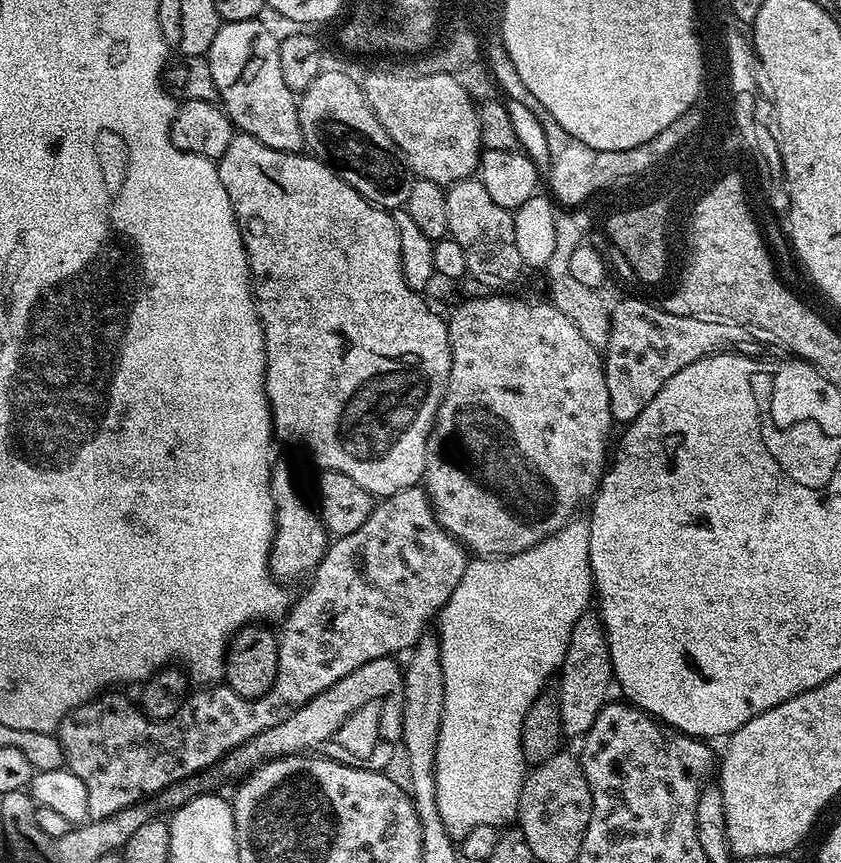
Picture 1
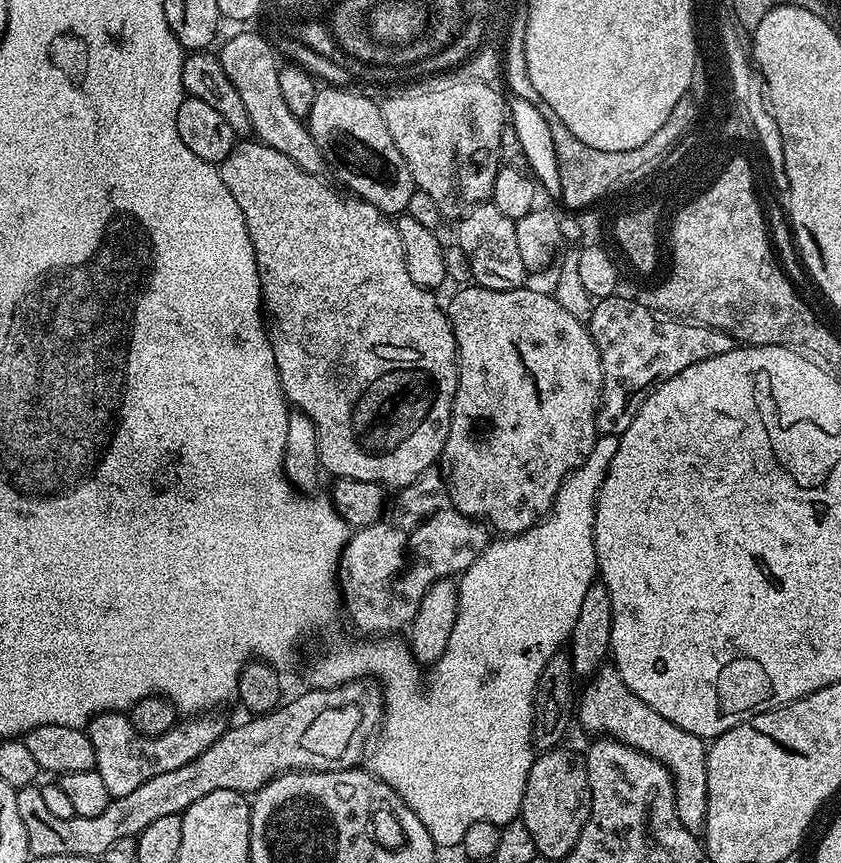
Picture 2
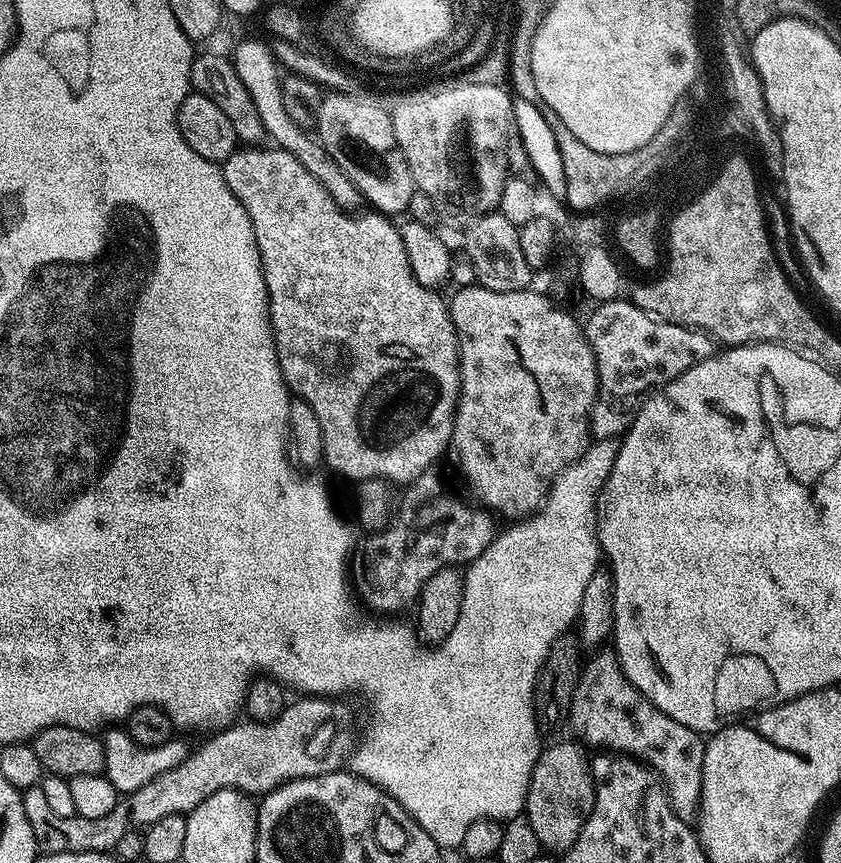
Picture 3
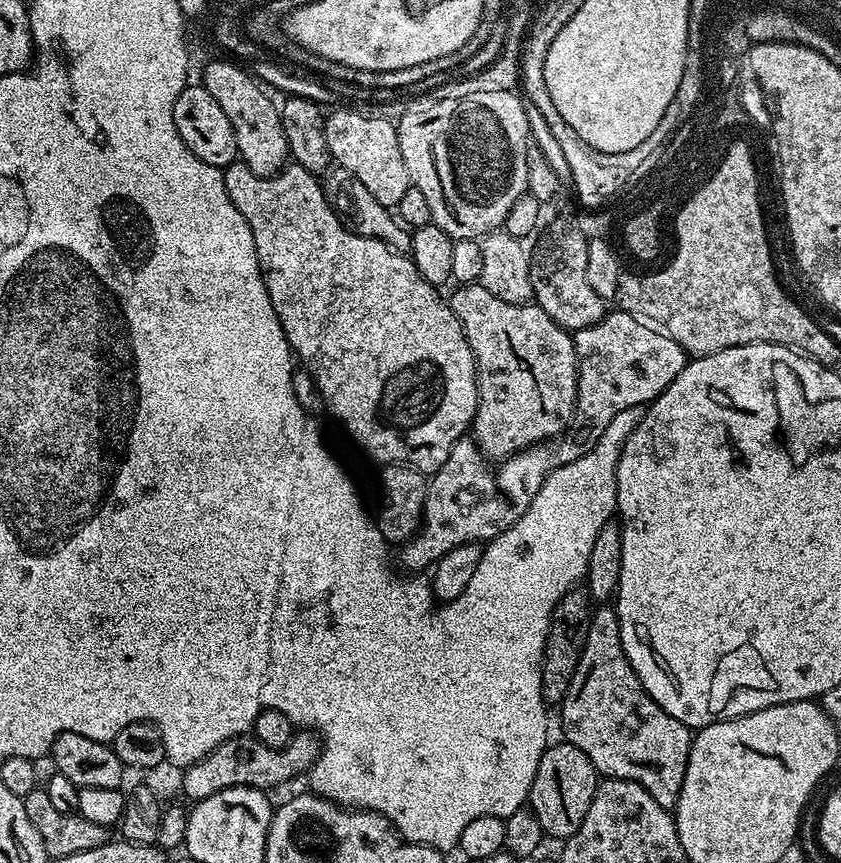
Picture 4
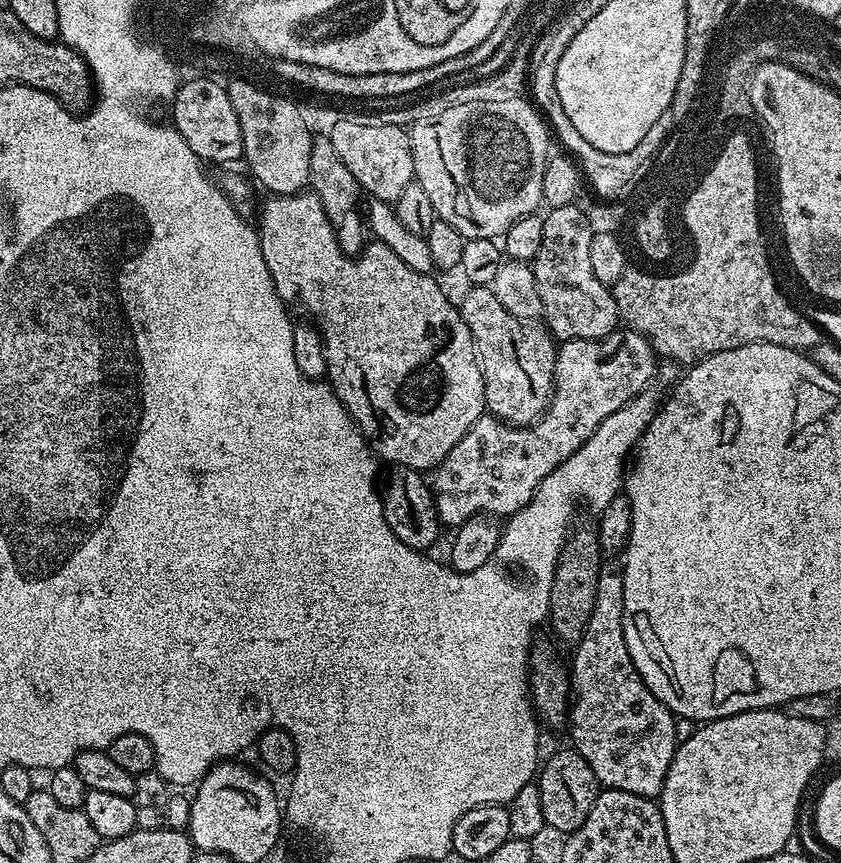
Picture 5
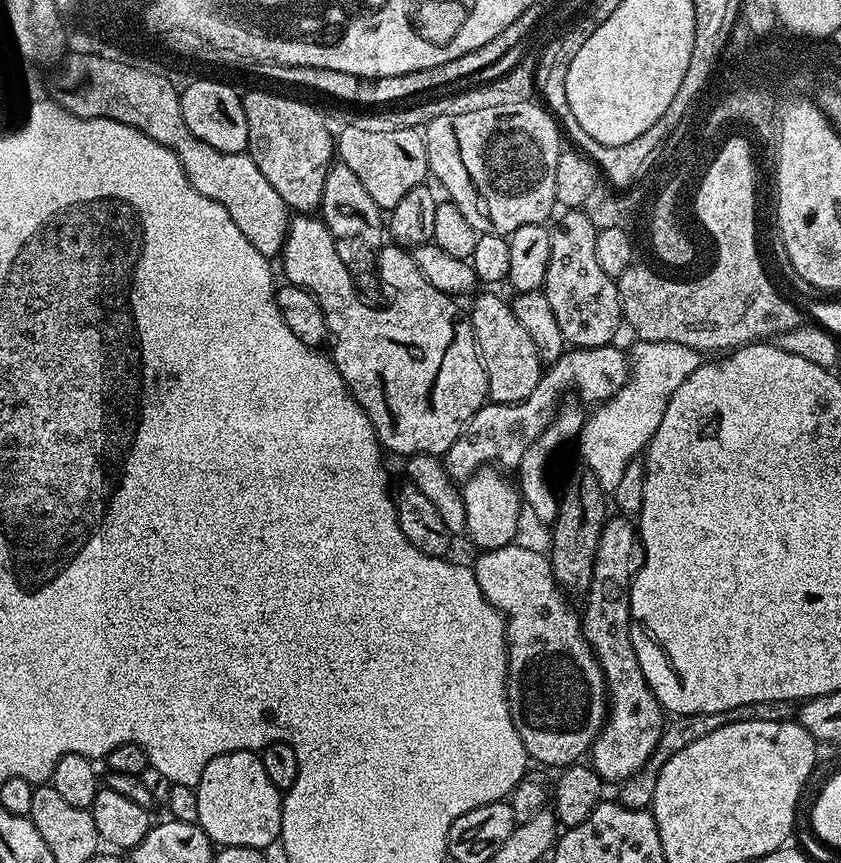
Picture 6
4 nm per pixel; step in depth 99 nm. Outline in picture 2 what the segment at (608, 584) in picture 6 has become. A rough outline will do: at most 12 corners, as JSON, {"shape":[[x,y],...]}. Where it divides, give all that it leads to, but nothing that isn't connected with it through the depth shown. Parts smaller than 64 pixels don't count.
{"shape":[[615,666],[578,698],[578,724],[668,767],[678,818],[703,837],[708,744],[662,718]]}

